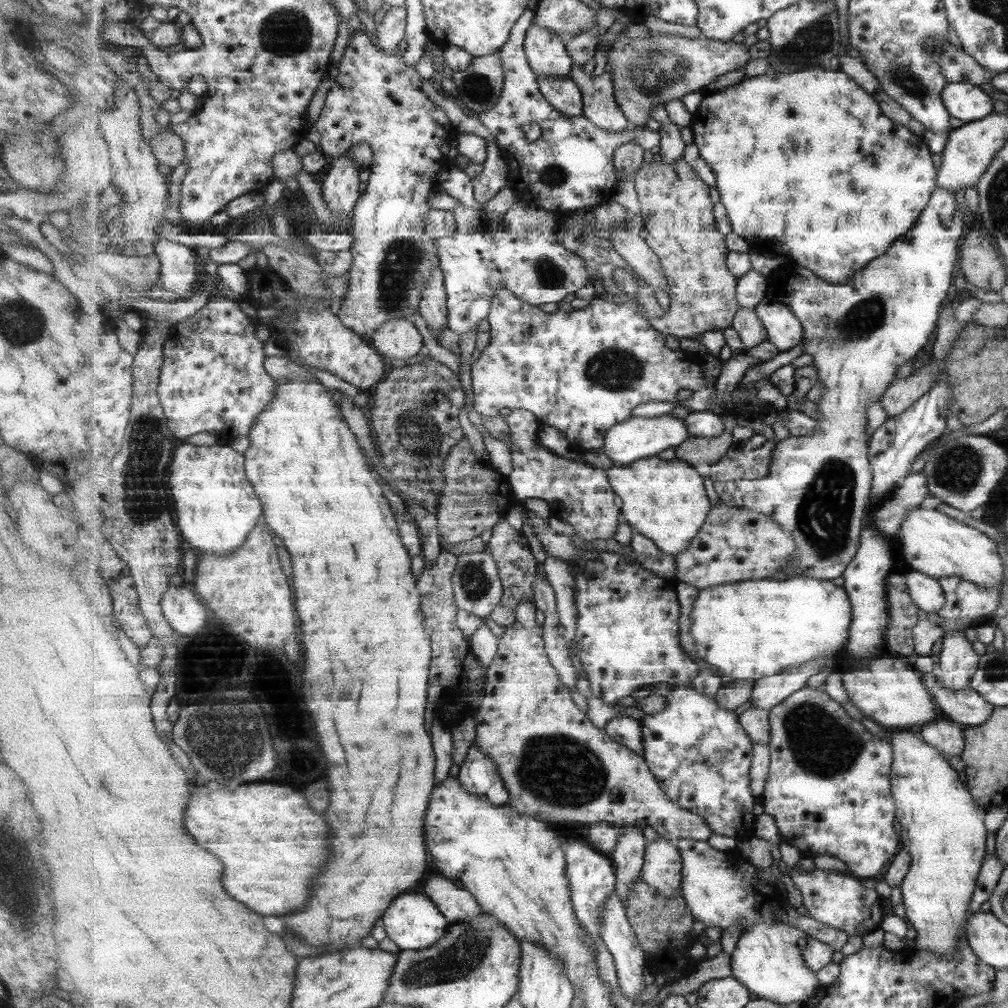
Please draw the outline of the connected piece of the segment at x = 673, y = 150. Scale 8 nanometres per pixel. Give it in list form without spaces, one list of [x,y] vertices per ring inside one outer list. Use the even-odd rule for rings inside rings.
[[[658,106],[653,111],[652,118],[660,122],[658,133],[661,134],[660,151],[661,160],[665,163],[676,162],[683,159],[688,146],[683,138],[682,127],[670,119],[668,110],[664,106]]]

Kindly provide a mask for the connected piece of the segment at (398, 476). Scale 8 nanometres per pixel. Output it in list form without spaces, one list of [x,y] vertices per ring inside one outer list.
[[[421,353],[421,361],[413,366],[392,369],[384,381],[377,384],[374,394],[371,422],[374,434],[377,436],[378,447],[385,464],[395,478],[397,490],[405,500],[408,512],[414,516],[423,536],[424,551],[422,554],[426,566],[429,566],[441,554],[440,534],[440,496],[444,494],[444,466],[452,448],[466,436],[459,422],[459,414],[465,406],[465,393],[461,387],[459,374],[454,374],[451,368],[441,364],[429,355]]]

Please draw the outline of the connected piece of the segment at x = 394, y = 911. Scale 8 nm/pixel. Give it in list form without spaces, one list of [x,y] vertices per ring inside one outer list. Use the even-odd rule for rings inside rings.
[[[405,894],[399,896],[382,916],[388,938],[392,940],[400,951],[415,951],[431,948],[440,942],[447,934],[450,922],[445,918],[440,908],[421,894]]]

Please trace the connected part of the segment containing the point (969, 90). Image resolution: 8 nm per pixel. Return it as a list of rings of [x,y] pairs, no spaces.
[[[947,82],[940,97],[948,113],[963,123],[973,122],[993,113],[992,97],[972,84]]]

